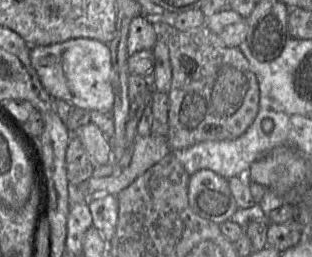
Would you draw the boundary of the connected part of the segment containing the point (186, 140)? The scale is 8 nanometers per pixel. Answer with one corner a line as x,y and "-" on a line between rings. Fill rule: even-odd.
162,23
157,28
169,48
172,68
166,136
172,152
204,141
234,140
244,134
257,116
260,91
257,77
240,49
226,46
205,26
180,31
171,23

